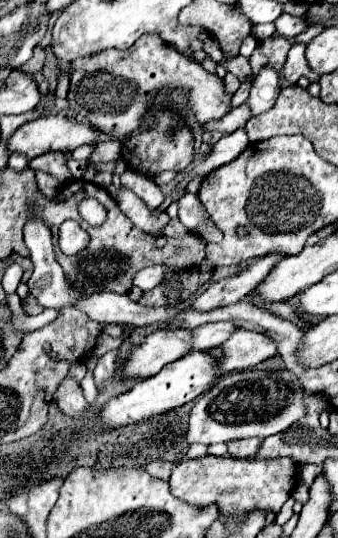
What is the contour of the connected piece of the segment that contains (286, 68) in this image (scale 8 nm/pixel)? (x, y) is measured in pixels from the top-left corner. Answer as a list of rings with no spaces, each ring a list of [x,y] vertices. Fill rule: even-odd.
[[[293,45],[287,53],[287,61],[283,65],[283,77],[289,81],[289,85],[297,85],[299,77],[307,77],[310,82],[318,82],[320,76],[311,67],[307,67],[305,59],[305,45]]]

